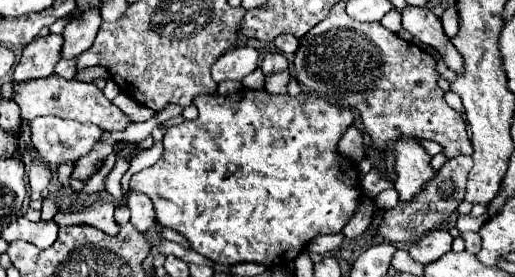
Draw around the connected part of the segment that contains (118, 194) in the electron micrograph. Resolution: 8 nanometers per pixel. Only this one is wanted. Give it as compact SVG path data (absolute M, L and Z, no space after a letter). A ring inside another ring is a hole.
M116 160L116 166L114 170L110 172L110 176L106 178L106 190L112 194L114 198L114 204L116 206L122 206L124 204L124 196L122 196L122 186L120 186L120 178L124 176L124 172L128 170L130 164L122 162L122 160Z

